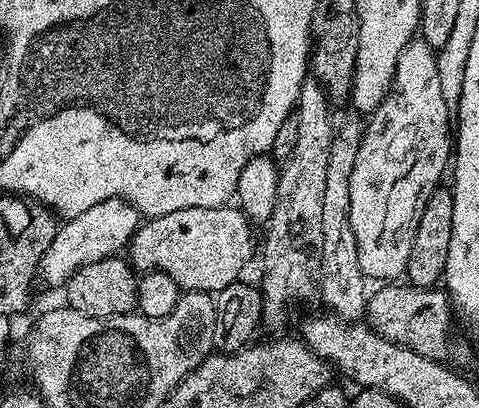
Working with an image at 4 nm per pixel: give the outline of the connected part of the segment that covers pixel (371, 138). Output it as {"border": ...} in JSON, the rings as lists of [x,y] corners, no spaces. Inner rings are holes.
{"border":[[[415,38],[410,41],[410,45],[400,54],[384,102],[380,102],[376,111],[369,113],[368,123],[362,133],[360,150],[356,154],[356,166],[352,166],[352,178],[348,182],[350,225],[352,226],[352,234],[356,234],[356,254],[360,260],[360,270],[371,281],[378,280],[374,282],[394,282],[405,273],[408,266],[408,254],[412,254],[412,241],[416,239],[416,226],[420,226],[420,214],[424,214],[424,206],[428,202],[428,198],[434,193],[435,188],[439,187],[441,180],[438,179],[445,172],[447,175],[448,165],[452,160],[452,114],[448,110],[448,106],[444,106],[444,93],[440,91],[440,74],[436,70],[437,61],[435,49],[429,48],[425,40]]]}

